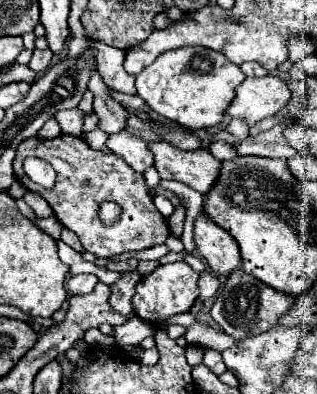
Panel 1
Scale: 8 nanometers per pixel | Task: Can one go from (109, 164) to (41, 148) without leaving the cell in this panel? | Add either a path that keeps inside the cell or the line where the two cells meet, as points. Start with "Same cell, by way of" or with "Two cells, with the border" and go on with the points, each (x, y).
Same cell, by way of (57, 152)

